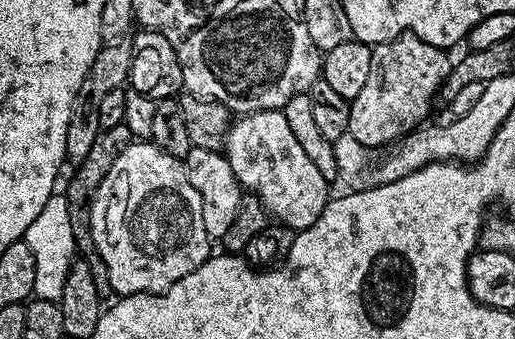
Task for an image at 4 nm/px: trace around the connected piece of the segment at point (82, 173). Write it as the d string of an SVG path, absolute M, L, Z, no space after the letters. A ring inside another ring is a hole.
M124 124L116 128L99 130L96 136L96 144L92 144L92 149L88 151L88 156L84 156L84 160L73 167L74 175L71 176L70 183L64 187L66 203L68 204L68 216L72 216L74 245L77 253L88 264L88 268L92 268L92 276L96 280L96 288L98 293L103 296L111 293L110 281L108 280L106 265L96 248L94 237L92 236L90 201L94 199L94 194L100 188L104 176L108 176L108 168L112 168L112 164L116 164L116 156L120 156L120 152L124 152L124 148L128 148L131 141L132 135L130 130Z

